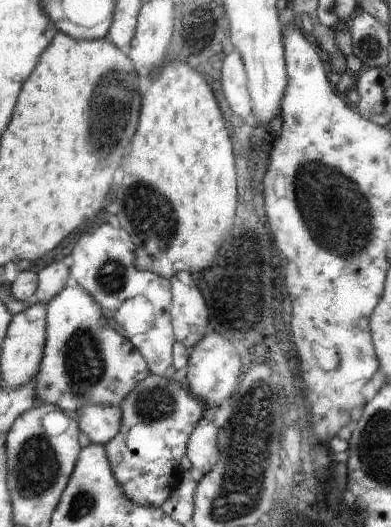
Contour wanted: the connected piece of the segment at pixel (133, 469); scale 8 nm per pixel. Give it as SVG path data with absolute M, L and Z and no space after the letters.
M150 374L135 386L121 408L122 429L105 445L107 461L129 501L141 507L161 508L181 479L179 463L185 457L187 441L193 427L203 417L205 407L176 377L167 379Z

